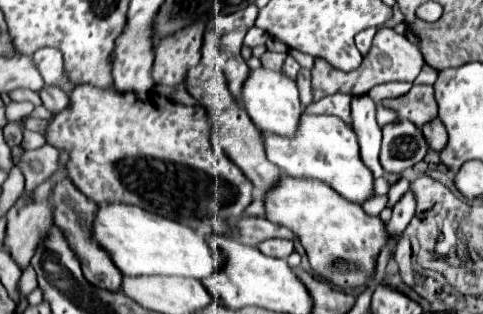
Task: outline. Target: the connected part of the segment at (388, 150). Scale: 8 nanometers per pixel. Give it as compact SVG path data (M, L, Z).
M398 120L382 126L382 134L384 138L382 138L382 150L380 150L380 164L388 174L402 174L406 168L412 168L416 162L420 162L428 150L428 144L422 132L408 120Z

